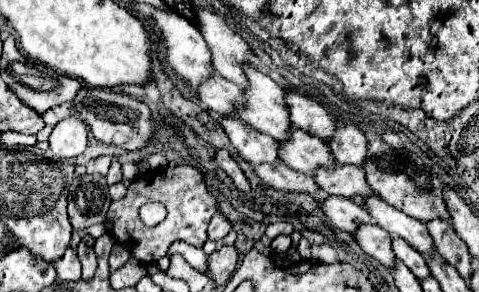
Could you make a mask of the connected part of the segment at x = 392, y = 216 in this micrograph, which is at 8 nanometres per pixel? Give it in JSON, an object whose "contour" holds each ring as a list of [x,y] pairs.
{"contour":[[[378,195],[368,197],[362,205],[370,213],[370,217],[376,219],[376,223],[382,229],[386,229],[390,235],[402,237],[406,243],[410,243],[414,249],[418,249],[418,253],[422,253],[424,257],[434,251],[432,237],[422,221],[418,221],[410,215],[404,215],[402,211],[398,211],[392,205],[388,205],[386,201],[382,201]]]}

